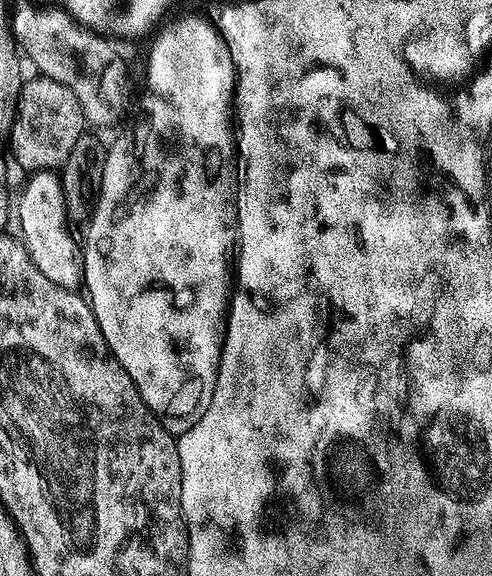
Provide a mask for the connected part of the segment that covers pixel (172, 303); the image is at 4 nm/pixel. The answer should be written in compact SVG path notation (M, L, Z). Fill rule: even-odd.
M184 16L173 24L167 24L155 33L156 41L148 52L148 93L140 100L140 113L137 114L136 121L112 145L107 145L104 153L100 197L96 199L96 208L87 221L88 233L84 240L82 236L82 284L85 289L88 287L86 299L92 306L92 313L102 330L102 338L112 359L124 367L126 374L130 374L140 401L159 418L160 425L179 438L198 422L198 418L202 418L202 414L206 414L210 406L218 378L224 329L228 327L228 306L234 291L234 249L238 244L235 229L238 164L237 161L236 164L232 161L232 154L234 158L234 93L238 71L229 45L215 23L212 25L200 16Z

